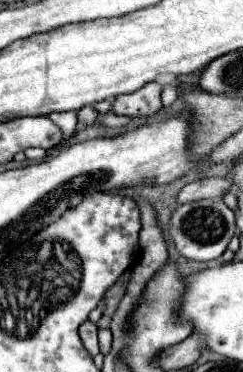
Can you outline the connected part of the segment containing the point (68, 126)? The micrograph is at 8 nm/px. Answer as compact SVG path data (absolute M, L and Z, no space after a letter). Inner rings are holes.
M56 112L56 114L50 114L52 122L56 122L62 132L64 132L64 138L72 136L74 130L76 130L76 112Z

